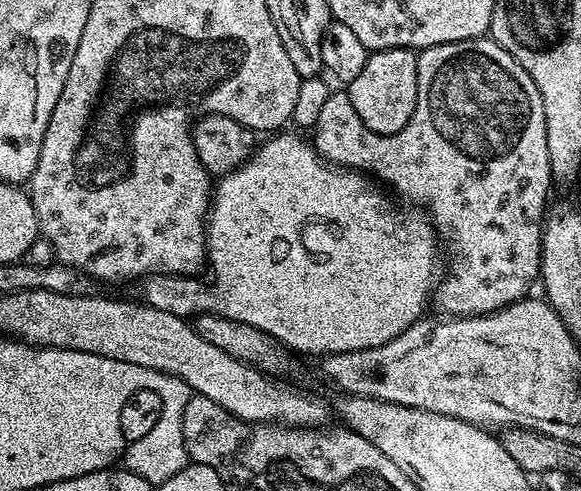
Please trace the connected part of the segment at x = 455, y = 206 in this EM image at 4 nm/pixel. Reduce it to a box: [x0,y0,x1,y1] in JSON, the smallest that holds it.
[311,38,551,317]

